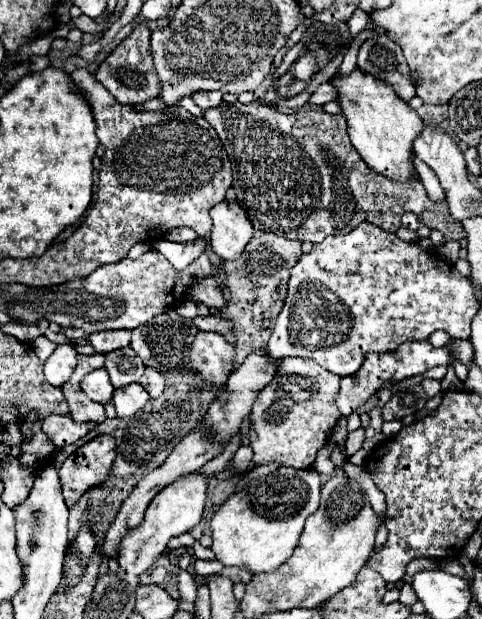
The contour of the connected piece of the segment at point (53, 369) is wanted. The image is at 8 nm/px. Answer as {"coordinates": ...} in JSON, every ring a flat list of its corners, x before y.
{"coordinates":[[70,344,56,346,56,350,52,352,52,356,44,362,46,380,52,386,56,386,56,388,64,386,70,380,74,368,76,368,76,356,78,354,76,354,76,350]]}

